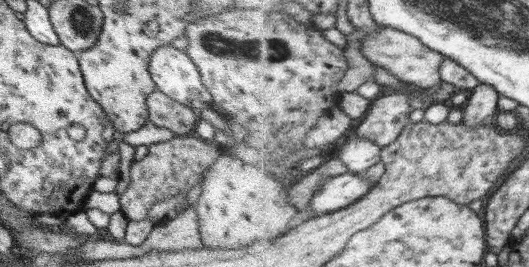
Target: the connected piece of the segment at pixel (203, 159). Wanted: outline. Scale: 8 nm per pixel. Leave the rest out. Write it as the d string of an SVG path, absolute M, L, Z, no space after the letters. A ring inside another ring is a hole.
M183 134L167 142L151 144L148 153L142 160L132 162L130 166L130 182L120 198L120 211L130 221L148 218L150 208L160 200L174 197L189 191L199 184L204 172L217 160L221 154L218 146L205 141L196 135Z

